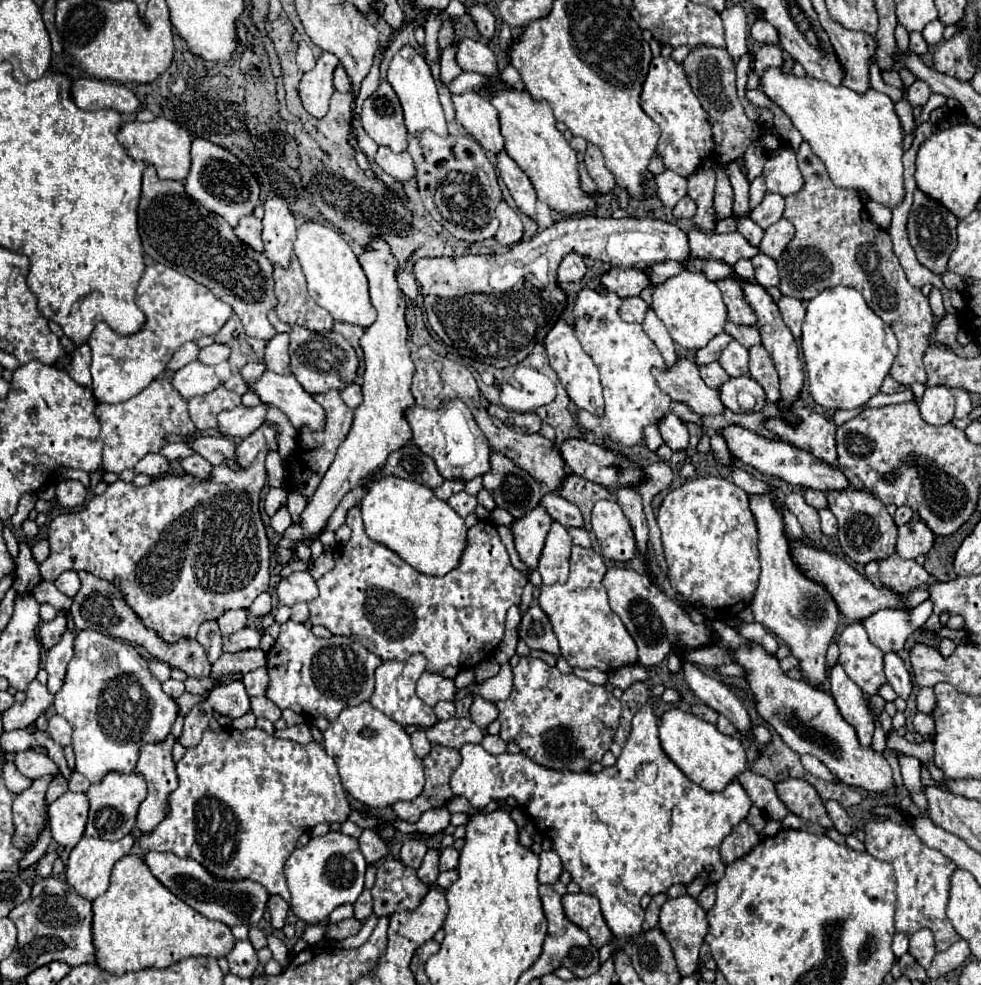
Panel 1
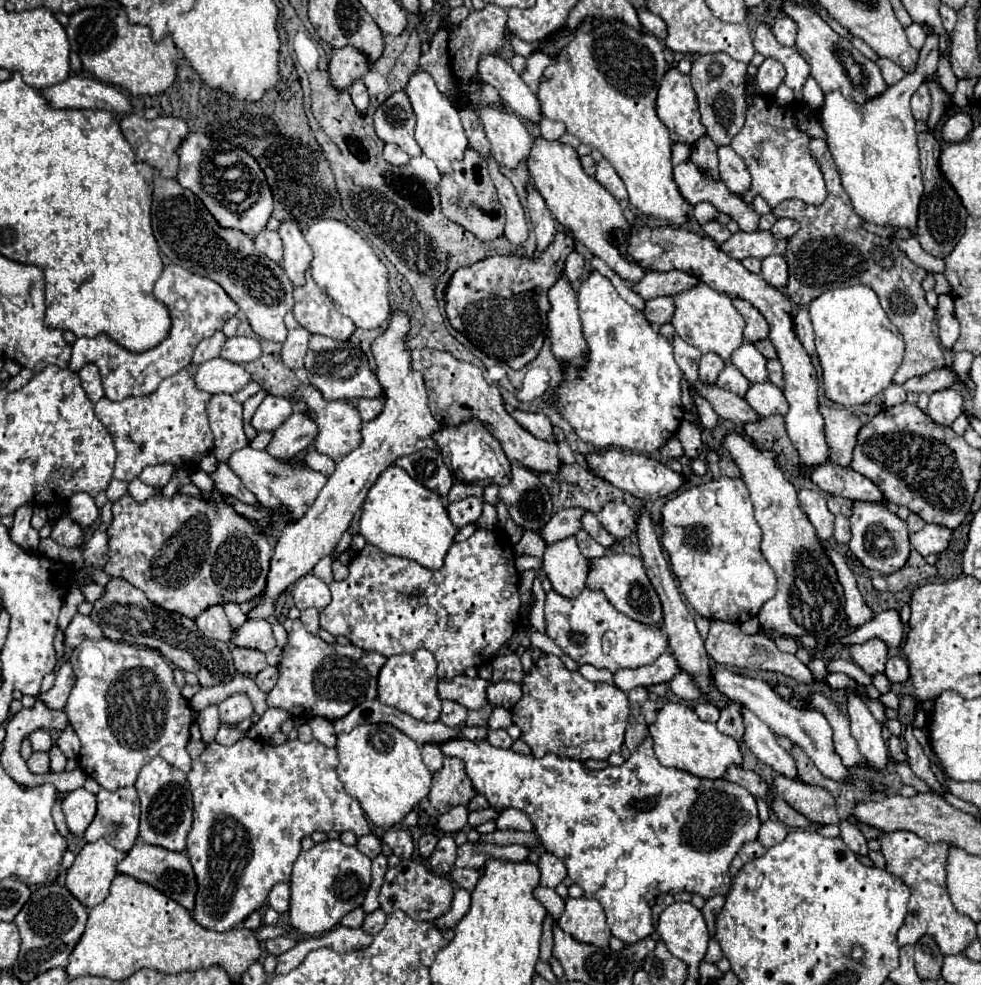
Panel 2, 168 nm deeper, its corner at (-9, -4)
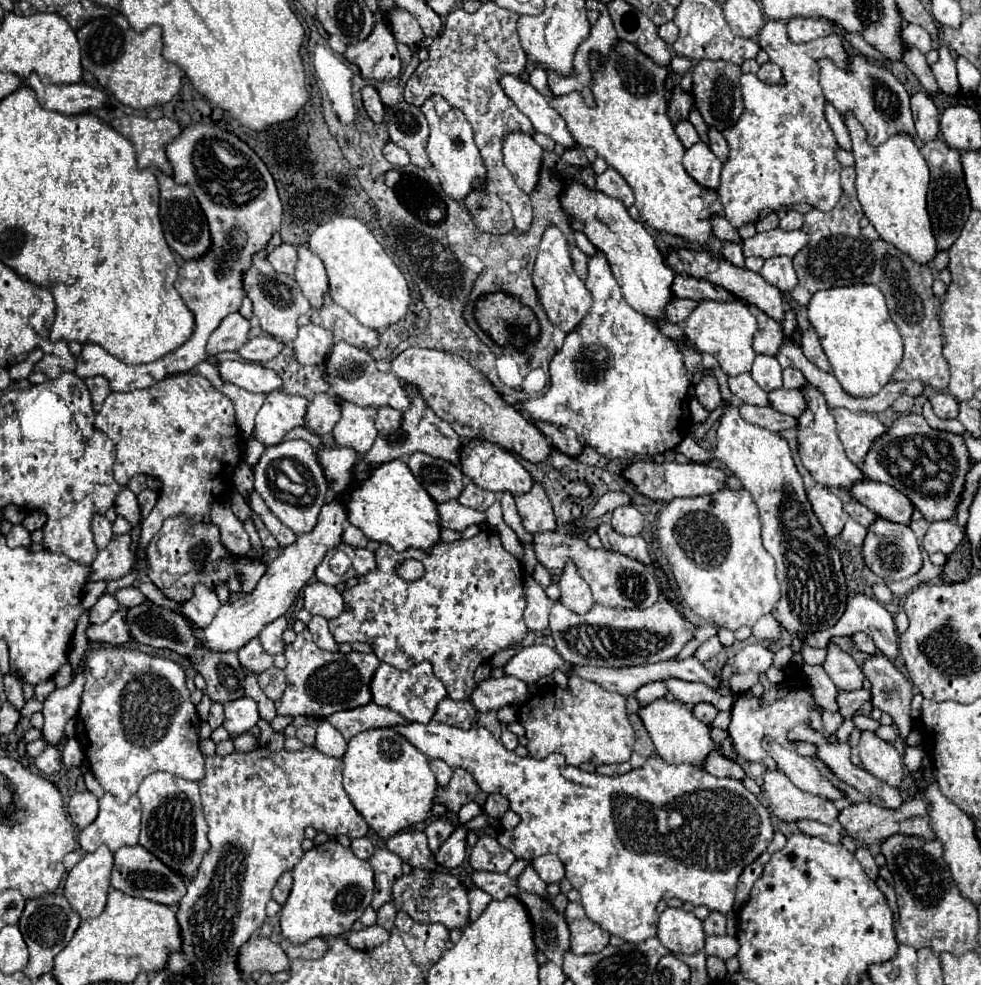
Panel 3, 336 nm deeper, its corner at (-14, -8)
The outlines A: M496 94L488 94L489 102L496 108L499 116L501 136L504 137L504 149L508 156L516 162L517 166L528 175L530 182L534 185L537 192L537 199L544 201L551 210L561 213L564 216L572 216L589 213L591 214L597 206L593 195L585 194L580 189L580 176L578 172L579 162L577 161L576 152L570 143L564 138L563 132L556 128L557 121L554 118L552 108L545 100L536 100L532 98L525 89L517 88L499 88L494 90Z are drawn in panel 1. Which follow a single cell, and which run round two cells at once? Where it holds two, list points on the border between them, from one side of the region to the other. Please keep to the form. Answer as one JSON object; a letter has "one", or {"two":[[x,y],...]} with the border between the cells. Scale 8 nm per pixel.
{"A":"one"}

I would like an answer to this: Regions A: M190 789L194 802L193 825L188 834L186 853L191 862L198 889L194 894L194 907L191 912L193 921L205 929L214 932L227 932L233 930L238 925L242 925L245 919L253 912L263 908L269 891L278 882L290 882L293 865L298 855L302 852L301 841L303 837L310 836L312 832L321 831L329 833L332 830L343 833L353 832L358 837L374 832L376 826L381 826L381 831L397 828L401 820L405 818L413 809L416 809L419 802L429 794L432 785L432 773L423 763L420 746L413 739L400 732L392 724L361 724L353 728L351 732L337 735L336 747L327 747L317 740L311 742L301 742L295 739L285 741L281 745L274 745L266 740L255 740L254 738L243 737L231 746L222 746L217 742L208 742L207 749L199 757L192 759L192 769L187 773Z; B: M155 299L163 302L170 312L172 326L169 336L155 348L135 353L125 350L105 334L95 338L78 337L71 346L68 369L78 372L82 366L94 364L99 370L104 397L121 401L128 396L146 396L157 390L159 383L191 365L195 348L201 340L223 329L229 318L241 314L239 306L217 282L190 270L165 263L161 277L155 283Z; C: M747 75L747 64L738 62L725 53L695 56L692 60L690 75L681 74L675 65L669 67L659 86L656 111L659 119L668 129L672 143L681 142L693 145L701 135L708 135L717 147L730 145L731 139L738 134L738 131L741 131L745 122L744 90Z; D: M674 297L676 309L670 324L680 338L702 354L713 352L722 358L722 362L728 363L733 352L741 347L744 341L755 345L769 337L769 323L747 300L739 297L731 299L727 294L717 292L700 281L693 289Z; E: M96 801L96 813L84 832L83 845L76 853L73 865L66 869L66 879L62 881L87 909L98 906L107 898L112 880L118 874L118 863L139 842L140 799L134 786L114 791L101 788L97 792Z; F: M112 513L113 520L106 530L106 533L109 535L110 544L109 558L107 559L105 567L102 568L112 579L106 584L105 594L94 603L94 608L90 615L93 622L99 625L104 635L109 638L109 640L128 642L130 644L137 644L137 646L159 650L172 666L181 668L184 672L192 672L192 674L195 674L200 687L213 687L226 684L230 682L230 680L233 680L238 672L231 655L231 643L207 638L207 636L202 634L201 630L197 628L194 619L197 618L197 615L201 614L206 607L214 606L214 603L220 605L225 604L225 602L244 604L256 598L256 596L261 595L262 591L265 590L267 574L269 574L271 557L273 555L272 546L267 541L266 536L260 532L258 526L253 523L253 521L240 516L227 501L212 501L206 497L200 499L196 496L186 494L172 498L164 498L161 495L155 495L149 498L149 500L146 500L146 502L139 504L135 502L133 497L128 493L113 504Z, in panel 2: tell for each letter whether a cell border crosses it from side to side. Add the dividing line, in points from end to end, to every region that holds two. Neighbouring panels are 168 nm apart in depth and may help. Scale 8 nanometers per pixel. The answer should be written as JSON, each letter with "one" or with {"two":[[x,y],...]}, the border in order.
{"A":{"two":[[336,747],[337,777],[344,789],[360,805],[373,828]]},"B":"one","C":{"two":[[690,75],[691,87],[700,115],[700,123],[704,127],[706,134]]},"D":{"two":[[732,299],[732,305],[745,322],[743,328],[744,340]]},"E":{"two":[[83,843],[95,841],[103,837],[117,849],[126,852]]},"F":{"two":[[112,578],[126,579],[154,603],[193,619]]}}

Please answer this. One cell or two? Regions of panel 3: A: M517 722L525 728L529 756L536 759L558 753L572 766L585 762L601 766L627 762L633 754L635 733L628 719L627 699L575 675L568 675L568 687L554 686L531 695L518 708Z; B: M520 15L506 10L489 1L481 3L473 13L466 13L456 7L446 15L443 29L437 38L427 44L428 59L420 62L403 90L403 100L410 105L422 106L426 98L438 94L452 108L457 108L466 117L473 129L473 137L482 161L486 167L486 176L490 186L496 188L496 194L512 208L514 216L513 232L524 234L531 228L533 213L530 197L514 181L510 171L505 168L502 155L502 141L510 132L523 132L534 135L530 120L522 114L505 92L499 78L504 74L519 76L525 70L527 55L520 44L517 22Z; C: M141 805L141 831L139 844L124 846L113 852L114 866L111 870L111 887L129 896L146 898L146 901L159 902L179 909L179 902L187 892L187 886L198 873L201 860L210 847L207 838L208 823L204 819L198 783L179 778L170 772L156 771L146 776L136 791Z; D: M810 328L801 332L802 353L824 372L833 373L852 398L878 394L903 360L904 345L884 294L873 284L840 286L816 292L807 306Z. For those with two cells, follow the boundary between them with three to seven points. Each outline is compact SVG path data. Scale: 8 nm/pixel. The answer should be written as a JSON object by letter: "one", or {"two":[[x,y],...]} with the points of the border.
{"A":"one","B":"one","C":{"two":[[139,844],[143,845],[170,868],[181,873],[189,880]]},"D":{"two":[[811,324],[821,348],[833,372]]}}

